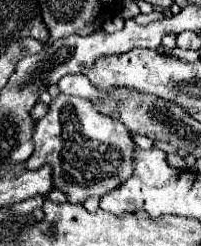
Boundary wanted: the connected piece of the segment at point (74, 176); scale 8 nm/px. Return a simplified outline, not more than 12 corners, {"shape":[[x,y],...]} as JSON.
{"shape":[[59,93],[25,163],[69,203],[133,173],[127,127]]}

